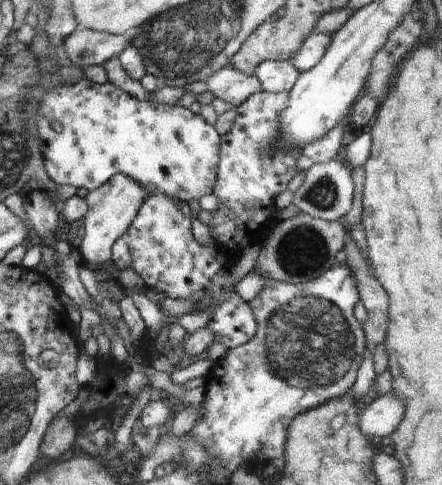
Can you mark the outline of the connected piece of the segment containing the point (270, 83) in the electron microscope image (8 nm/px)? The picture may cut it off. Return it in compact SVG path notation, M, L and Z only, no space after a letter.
M290 60L265 61L255 71L255 76L266 93L289 93L300 74Z

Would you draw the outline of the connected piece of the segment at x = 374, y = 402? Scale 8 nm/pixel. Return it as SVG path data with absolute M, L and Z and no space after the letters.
M392 394L369 398L360 410L358 428L364 436L388 436L404 418L404 402Z

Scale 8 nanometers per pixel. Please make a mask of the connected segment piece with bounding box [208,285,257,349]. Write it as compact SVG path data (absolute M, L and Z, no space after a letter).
M234 285L226 296L220 296L222 303L215 309L208 327L213 331L216 342L228 349L246 344L257 332L257 323L249 305L240 299Z

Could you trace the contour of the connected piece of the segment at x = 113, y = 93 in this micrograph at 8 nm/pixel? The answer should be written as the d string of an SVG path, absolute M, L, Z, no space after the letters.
M88 78L73 84L57 85L39 103L39 129L46 170L56 185L69 185L88 191L106 183L106 174L122 174L138 182L149 195L163 195L177 202L188 203L217 192L220 136L210 124L190 109L140 102L113 86L109 81L98 85Z

